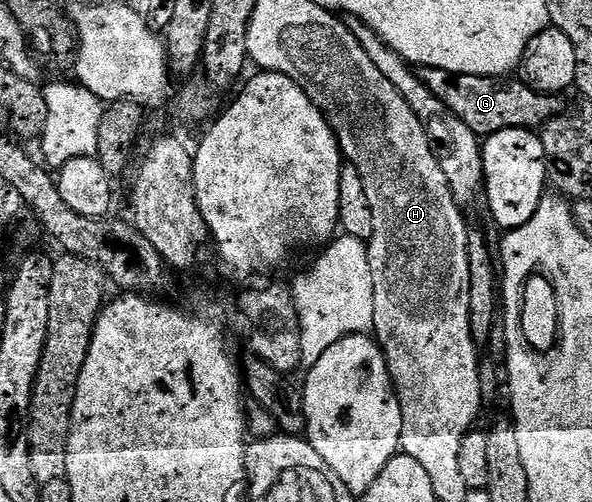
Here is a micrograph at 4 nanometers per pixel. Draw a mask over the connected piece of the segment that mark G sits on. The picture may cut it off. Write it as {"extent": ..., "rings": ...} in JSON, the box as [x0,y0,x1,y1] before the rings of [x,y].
{"extent":[418,67,563,138],"rings":[[[421,67],[418,77],[460,119],[460,123],[468,126],[479,138],[491,137],[494,133],[507,131],[538,131],[547,121],[563,112],[563,98],[548,93],[537,93],[520,79],[506,77],[481,77],[480,75],[460,75],[452,71],[444,71],[440,67]]]}

